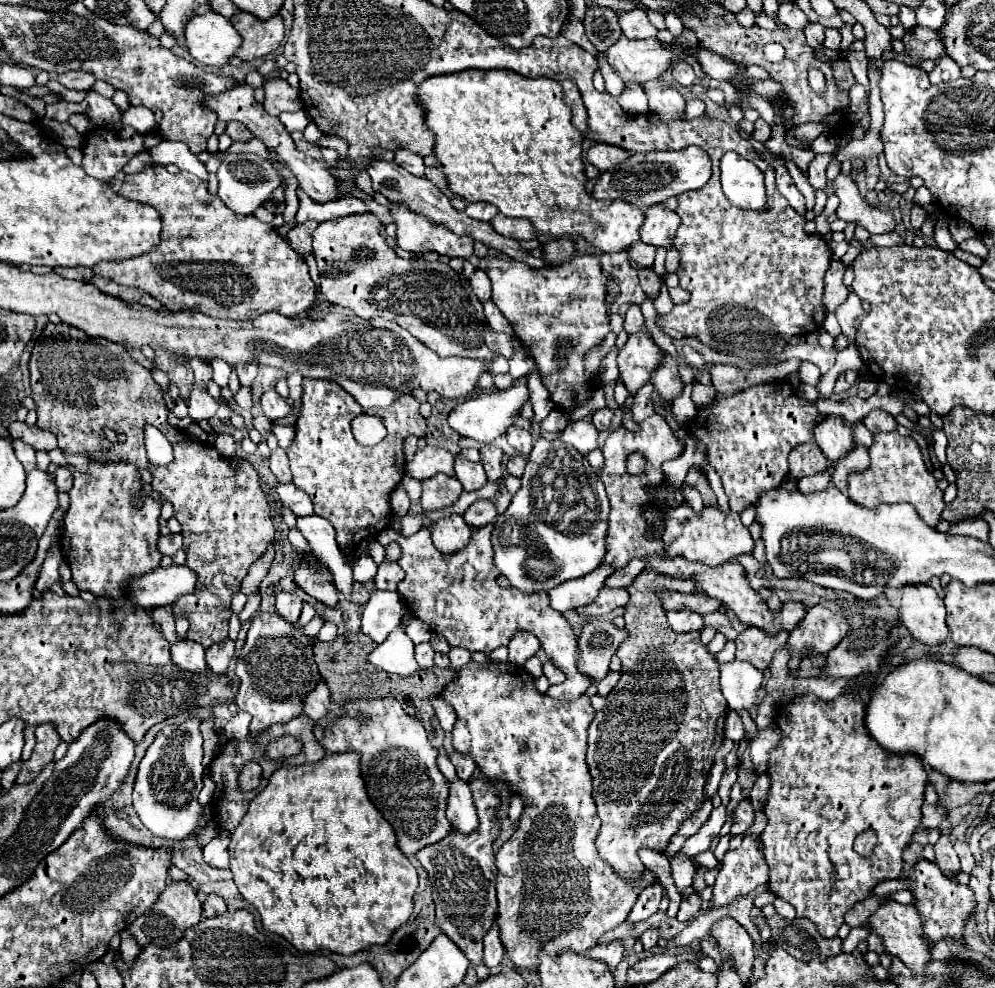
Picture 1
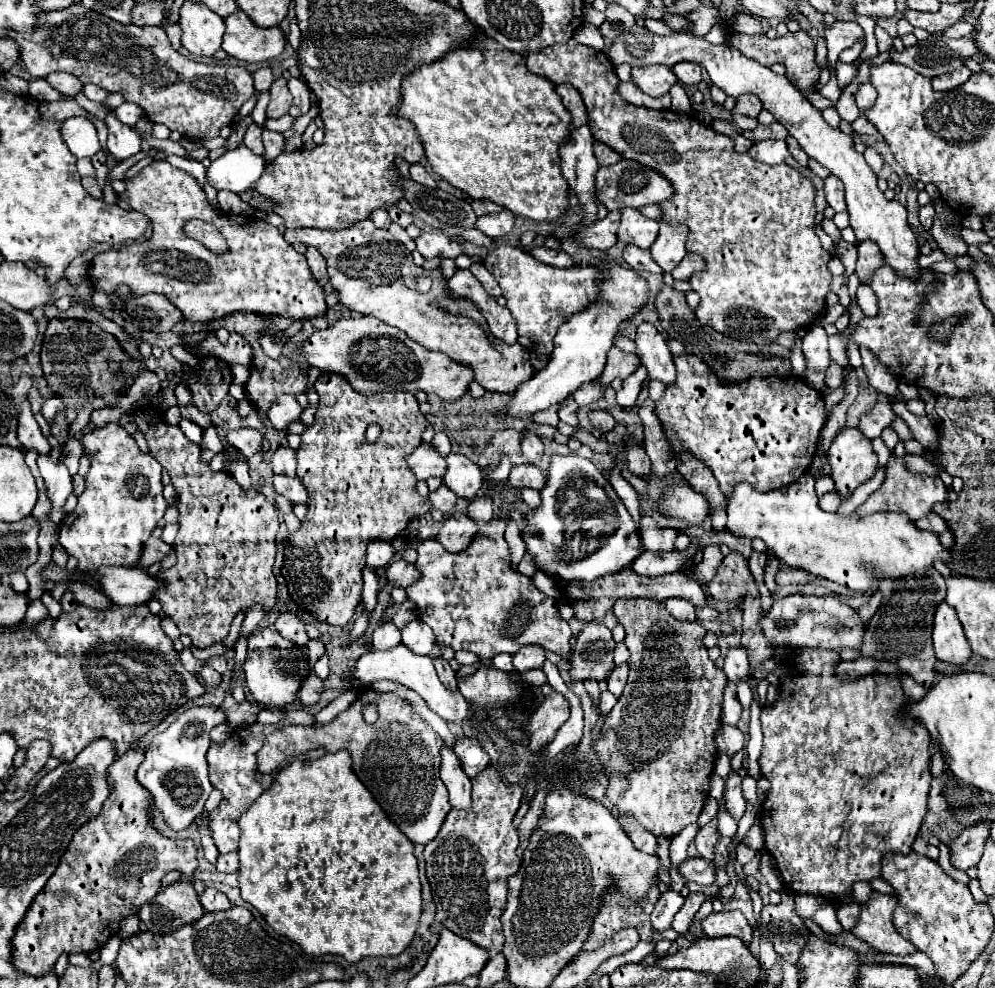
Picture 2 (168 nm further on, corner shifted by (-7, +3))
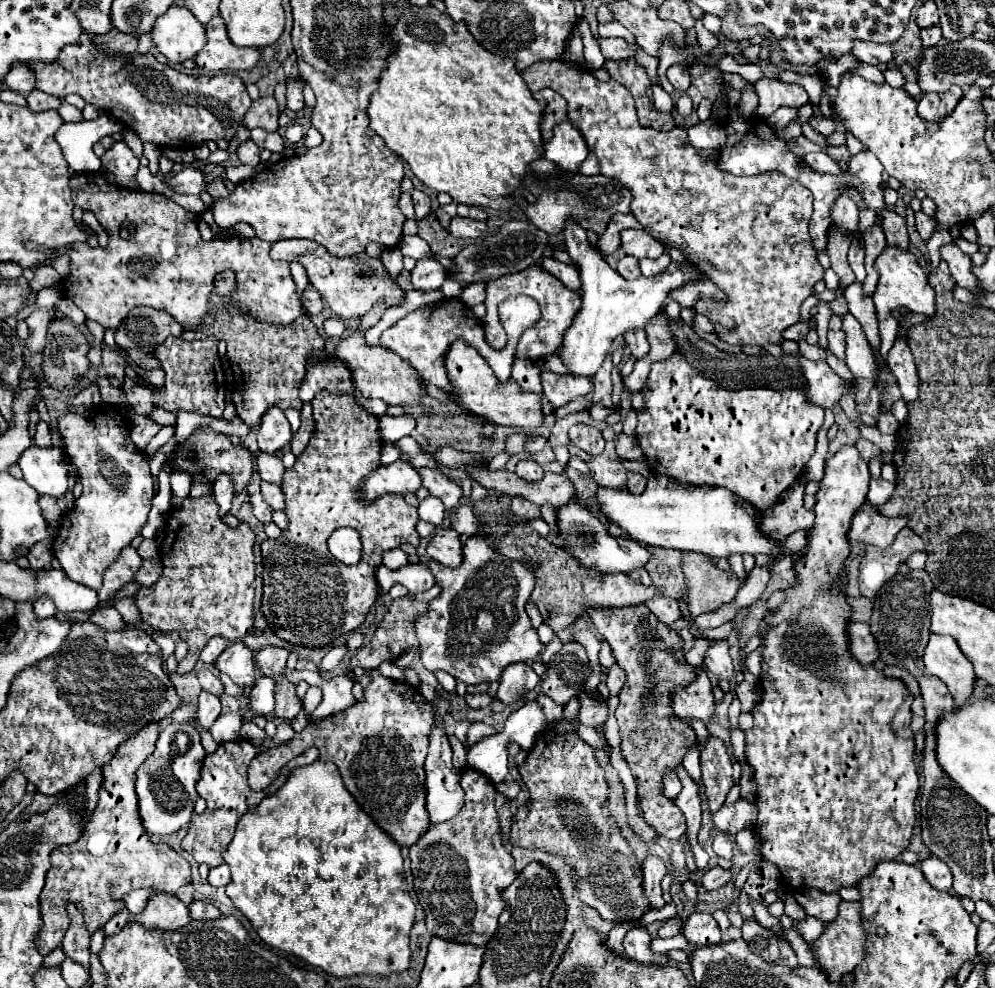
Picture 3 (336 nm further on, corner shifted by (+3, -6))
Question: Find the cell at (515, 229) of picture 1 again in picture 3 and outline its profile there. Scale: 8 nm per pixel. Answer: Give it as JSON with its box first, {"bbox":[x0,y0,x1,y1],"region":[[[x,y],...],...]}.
{"bbox":[449,216,487,240],"region":[[[455,216],[451,218],[451,224],[449,224],[449,234],[455,236],[455,238],[463,238],[463,240],[473,240],[473,238],[479,238],[481,234],[487,232],[487,224],[485,222],[477,222],[477,220],[471,220],[471,218],[461,218],[461,216]]]}

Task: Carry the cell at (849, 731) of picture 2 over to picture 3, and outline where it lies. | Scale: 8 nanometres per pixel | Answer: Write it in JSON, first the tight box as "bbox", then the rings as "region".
{"bbox":[745,446,919,892],"region":[[[843,446],[837,454],[833,454],[827,464],[825,464],[825,476],[821,480],[819,492],[815,494],[817,504],[815,504],[815,524],[807,534],[807,550],[803,550],[803,560],[793,566],[795,570],[795,588],[787,590],[785,600],[775,608],[773,614],[765,618],[765,626],[759,628],[759,640],[761,640],[761,702],[757,702],[751,710],[753,714],[753,728],[745,732],[745,758],[747,764],[753,768],[753,780],[757,784],[757,808],[759,808],[759,818],[755,832],[759,834],[761,842],[761,852],[767,862],[773,862],[779,870],[783,880],[793,886],[811,886],[819,888],[823,892],[837,892],[843,886],[857,886],[861,878],[865,878],[879,862],[883,860],[895,860],[907,846],[909,838],[915,828],[917,812],[915,812],[915,798],[919,790],[919,778],[917,778],[917,766],[915,766],[915,742],[913,742],[913,732],[911,732],[911,702],[913,694],[907,690],[907,686],[899,678],[885,676],[881,670],[873,666],[863,666],[859,664],[853,654],[849,654],[849,638],[845,634],[849,626],[849,616],[851,616],[851,606],[847,604],[845,596],[845,586],[847,586],[847,570],[845,562],[851,554],[851,546],[847,540],[847,532],[851,526],[851,518],[857,514],[857,510],[867,502],[867,488],[869,488],[869,468],[867,462],[859,456],[855,446]]]}

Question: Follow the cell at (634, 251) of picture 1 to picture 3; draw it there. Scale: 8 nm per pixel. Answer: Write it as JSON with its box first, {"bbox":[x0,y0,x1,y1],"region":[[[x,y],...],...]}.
{"bbox":[617,256,641,280],"region":[[[625,256],[619,260],[619,266],[617,266],[617,272],[625,278],[625,280],[635,280],[641,276],[639,272],[639,260],[633,258],[633,256]]]}

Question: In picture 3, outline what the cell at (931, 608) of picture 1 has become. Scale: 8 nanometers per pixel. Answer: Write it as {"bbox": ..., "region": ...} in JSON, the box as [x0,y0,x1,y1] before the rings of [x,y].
{"bbox":[923,634,977,708],"region":[[[931,634],[923,662],[927,672],[937,676],[949,688],[957,708],[967,704],[977,684],[977,676],[973,664],[965,658],[953,638]]]}

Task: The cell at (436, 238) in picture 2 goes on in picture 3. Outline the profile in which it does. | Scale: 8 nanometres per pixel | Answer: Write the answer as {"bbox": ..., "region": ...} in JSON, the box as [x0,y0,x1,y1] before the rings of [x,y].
{"bbox":[411,258,445,292],"region":[[[431,258],[419,260],[417,266],[411,270],[411,282],[413,288],[421,292],[437,290],[445,282],[445,268]]]}

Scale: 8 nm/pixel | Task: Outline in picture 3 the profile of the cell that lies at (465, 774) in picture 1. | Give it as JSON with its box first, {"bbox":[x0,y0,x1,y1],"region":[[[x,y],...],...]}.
{"bbox":[449,734,467,770],"region":[[[453,734],[449,736],[449,744],[451,744],[451,750],[453,750],[453,766],[457,770],[465,770],[465,766],[467,766],[467,748]]]}

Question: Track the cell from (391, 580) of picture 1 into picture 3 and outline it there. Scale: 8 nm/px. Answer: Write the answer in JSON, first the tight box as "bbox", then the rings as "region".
{"bbox":[393,564,435,594],"region":[[[407,564],[393,572],[393,584],[395,582],[403,584],[409,594],[417,594],[429,590],[435,584],[435,578],[425,564]]]}

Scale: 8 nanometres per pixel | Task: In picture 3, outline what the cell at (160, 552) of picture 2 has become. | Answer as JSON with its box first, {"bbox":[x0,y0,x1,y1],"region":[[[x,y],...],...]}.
{"bbox":[97,546,143,602],"region":[[[127,546],[121,552],[121,556],[113,562],[113,566],[109,566],[109,570],[103,574],[103,586],[97,590],[97,596],[103,602],[107,602],[113,592],[117,592],[121,586],[133,580],[133,576],[141,568],[141,562],[143,560],[137,554],[137,550],[133,546]]]}

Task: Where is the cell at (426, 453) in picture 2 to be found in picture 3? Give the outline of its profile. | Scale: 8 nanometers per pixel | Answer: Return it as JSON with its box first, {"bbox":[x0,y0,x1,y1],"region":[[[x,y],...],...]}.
{"bbox":[357,460,421,502],"region":[[[397,460],[389,466],[379,466],[375,472],[369,474],[369,478],[365,478],[365,482],[361,482],[361,486],[357,488],[357,500],[363,502],[375,502],[377,496],[385,496],[385,494],[409,494],[415,492],[421,486],[421,476],[417,474],[417,470],[403,462]]]}

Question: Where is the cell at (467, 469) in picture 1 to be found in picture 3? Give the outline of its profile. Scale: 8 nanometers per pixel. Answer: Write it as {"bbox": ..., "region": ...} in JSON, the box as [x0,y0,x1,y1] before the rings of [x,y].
{"bbox":[417,468,461,510],"region":[[[419,468],[417,472],[421,472],[421,484],[429,490],[431,496],[437,496],[439,500],[443,500],[447,510],[453,510],[455,506],[459,506],[461,488],[453,480],[449,480],[441,470]]]}

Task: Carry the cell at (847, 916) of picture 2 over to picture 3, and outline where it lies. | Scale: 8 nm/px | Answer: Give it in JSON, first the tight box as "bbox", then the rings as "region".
{"bbox":[793,916,823,942],"region":[[[805,916],[803,920],[799,922],[793,922],[793,928],[799,932],[799,936],[805,940],[805,942],[813,942],[817,938],[817,934],[823,932],[823,922],[817,920],[817,918],[811,918],[811,916]]]}

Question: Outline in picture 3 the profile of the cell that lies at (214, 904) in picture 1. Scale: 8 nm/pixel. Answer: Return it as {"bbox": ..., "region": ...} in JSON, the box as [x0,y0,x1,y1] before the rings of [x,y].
{"bbox":[189,902,223,920],"region":[[[191,902],[189,904],[189,914],[193,920],[213,920],[221,918],[223,914],[209,902]]]}

